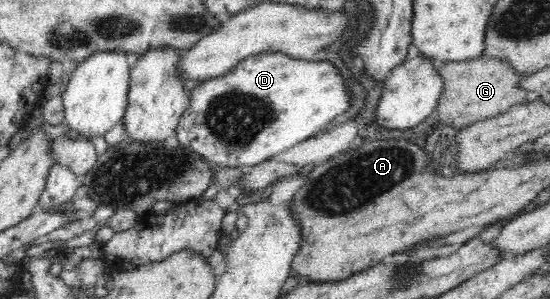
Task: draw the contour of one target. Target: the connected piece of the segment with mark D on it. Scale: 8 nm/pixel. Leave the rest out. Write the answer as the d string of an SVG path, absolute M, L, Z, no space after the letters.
M274 52L249 56L242 59L229 72L221 74L219 77L209 78L190 91L189 106L187 111L182 114L176 127L176 136L178 137L180 145L192 149L192 151L198 153L205 161L210 162L211 165L247 169L265 160L271 159L273 155L280 154L286 149L291 149L291 147L301 143L301 141L309 139L309 137L313 137L317 131L321 131L321 127L325 127L325 125L328 125L337 115L341 115L350 105L350 95L343 83L344 78L342 78L337 69L335 69L331 63L325 63L321 57L313 60L293 59L292 57L285 56L284 53Z

